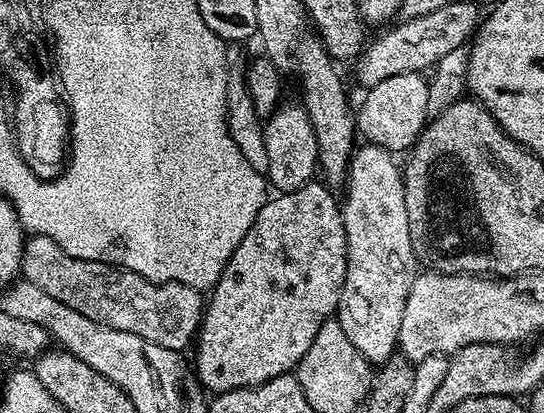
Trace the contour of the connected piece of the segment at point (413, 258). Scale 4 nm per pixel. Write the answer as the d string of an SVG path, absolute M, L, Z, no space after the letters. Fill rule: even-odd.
M358 146L354 150L353 160L349 162L349 177L343 187L345 199L343 195L341 219L345 223L347 265L335 317L343 325L343 333L347 333L347 341L351 341L351 345L355 345L355 349L359 349L359 353L363 353L363 357L373 365L386 363L398 350L397 338L399 325L403 325L403 305L407 305L407 293L411 293L411 285L419 274L417 254L413 251L407 225L403 171L393 159L396 158L381 147Z

